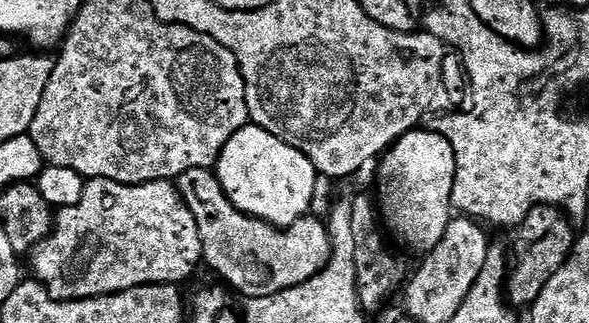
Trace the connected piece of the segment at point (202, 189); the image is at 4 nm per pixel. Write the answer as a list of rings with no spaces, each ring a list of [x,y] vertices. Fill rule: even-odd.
[[[210,168],[189,169],[177,179],[177,187],[181,197],[188,204],[189,210],[195,216],[197,235],[200,238],[201,255],[204,265],[227,280],[235,288],[246,287],[246,297],[262,298],[297,287],[311,279],[329,262],[332,254],[332,238],[328,234],[328,225],[313,214],[301,217],[293,225],[278,228],[269,222],[241,213],[235,208],[223,189],[221,181]]]

